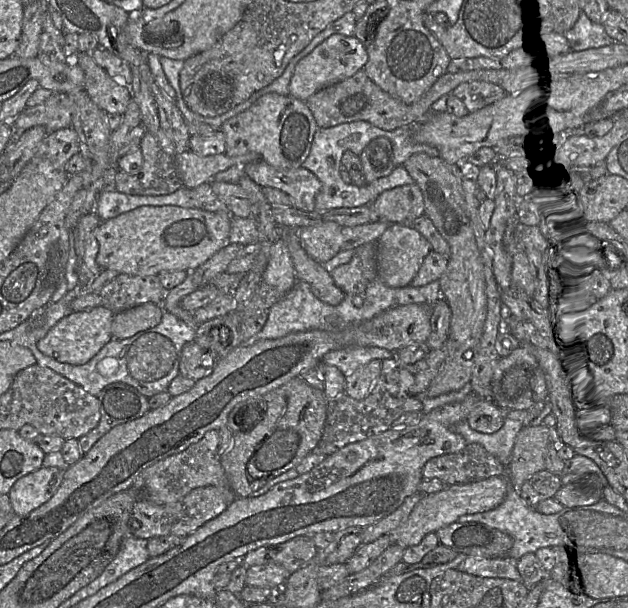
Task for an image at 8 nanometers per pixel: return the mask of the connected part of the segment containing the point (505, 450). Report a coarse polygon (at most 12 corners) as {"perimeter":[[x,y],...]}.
{"perimeter":[[506,417],[487,434],[472,429],[467,419],[454,430],[468,444],[478,443],[507,468],[522,421]]}

